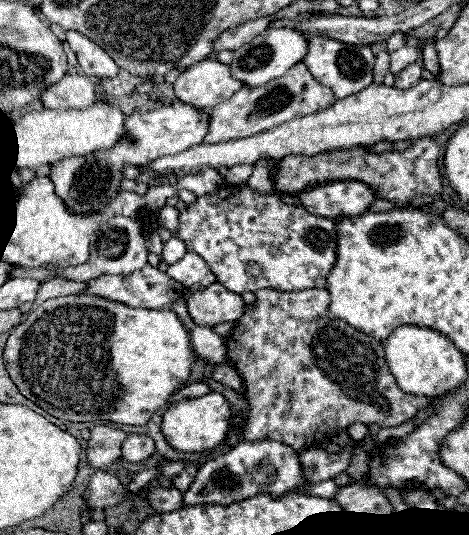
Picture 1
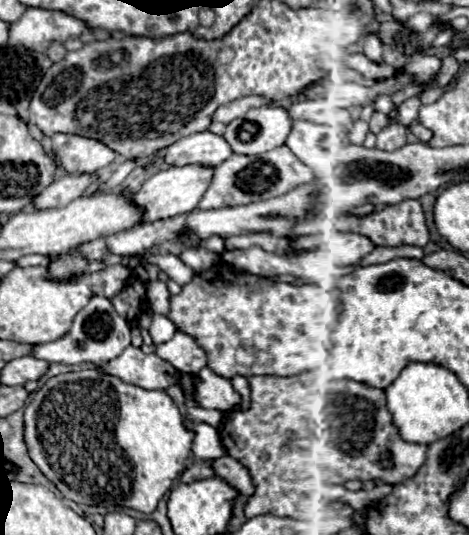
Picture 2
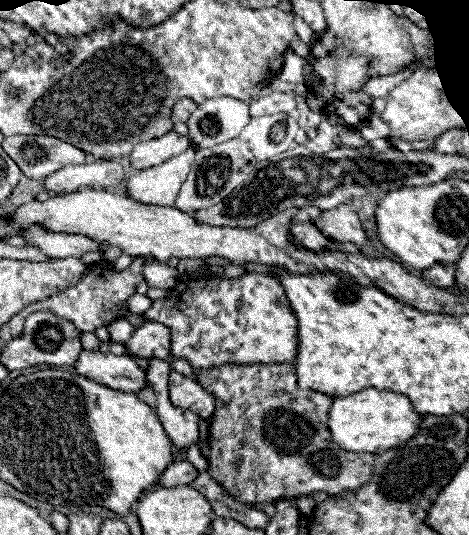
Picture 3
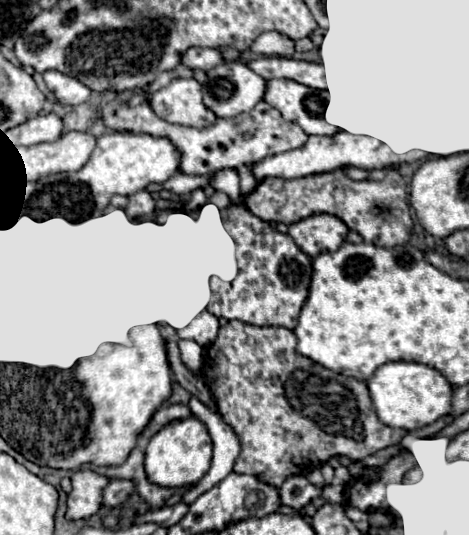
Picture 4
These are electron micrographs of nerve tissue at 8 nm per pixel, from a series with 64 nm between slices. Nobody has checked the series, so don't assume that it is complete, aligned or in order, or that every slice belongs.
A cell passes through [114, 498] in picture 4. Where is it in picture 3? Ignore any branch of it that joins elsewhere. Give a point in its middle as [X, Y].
[115, 534]

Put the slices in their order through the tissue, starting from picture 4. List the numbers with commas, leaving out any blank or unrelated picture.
4, 1, 2, 3

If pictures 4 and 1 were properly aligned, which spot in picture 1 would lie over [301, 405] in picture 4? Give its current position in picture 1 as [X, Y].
[329, 368]

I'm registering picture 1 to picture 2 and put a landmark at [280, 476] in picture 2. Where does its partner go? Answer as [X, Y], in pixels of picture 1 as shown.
[284, 395]

